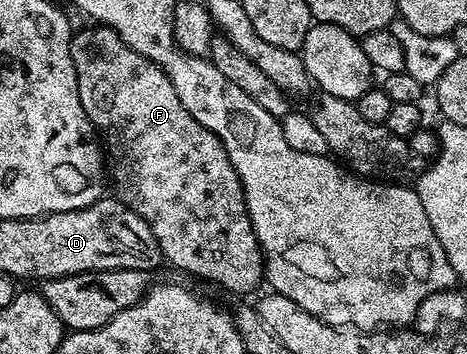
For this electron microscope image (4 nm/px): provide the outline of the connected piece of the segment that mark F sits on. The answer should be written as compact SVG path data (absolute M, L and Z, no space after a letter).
M89 26L93 27L85 27L82 31L74 30L72 32L69 40L71 61L75 65L75 77L79 85L79 101L83 101L83 109L96 127L103 144L103 151L107 156L107 167L111 172L111 187L112 190L113 187L117 190L114 191L116 198L126 203L135 213L139 213L139 217L143 217L143 221L147 221L166 264L170 263L171 266L178 267L179 270L186 271L189 275L210 279L211 282L218 283L223 290L234 291L237 295L245 295L248 291L255 290L257 286L262 286L265 264L261 246L255 237L251 217L245 208L243 185L235 173L235 165L231 165L231 161L227 157L227 149L223 149L221 139L215 137L215 133L211 133L211 129L203 129L203 125L199 125L199 121L195 121L195 117L191 117L191 113L187 113L187 109L183 109L183 101L179 101L179 93L175 93L175 85L171 85L171 81L165 76L161 67L155 66L147 57L135 53L135 49L127 46L123 37L119 37L119 33L115 33L109 27Z

